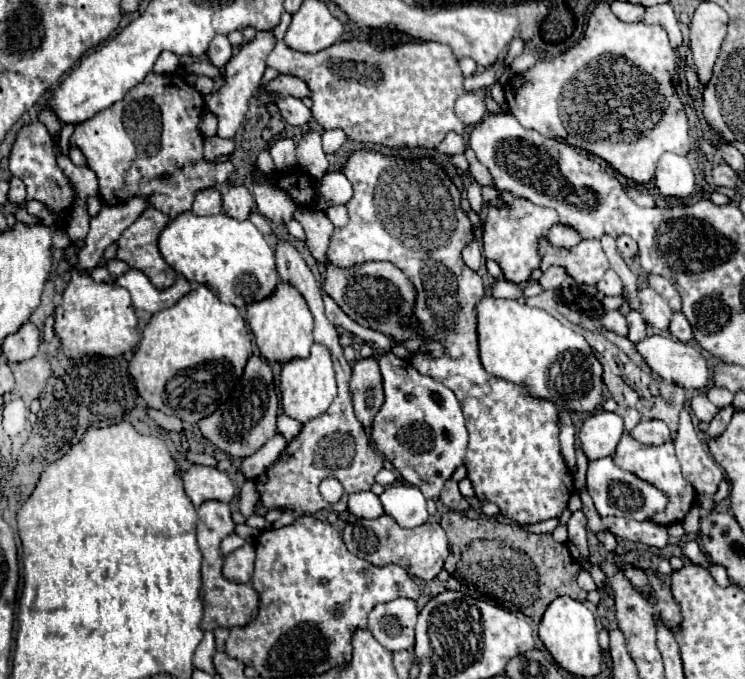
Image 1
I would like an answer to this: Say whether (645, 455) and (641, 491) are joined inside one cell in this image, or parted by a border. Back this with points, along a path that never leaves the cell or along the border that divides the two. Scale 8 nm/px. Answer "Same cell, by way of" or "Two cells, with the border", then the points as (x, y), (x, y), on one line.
Two cells, with the border (617, 466), (622, 468), (622, 470), (632, 472), (638, 478), (649, 482), (652, 486), (656, 486), (656, 488), (659, 488), (669, 496)

